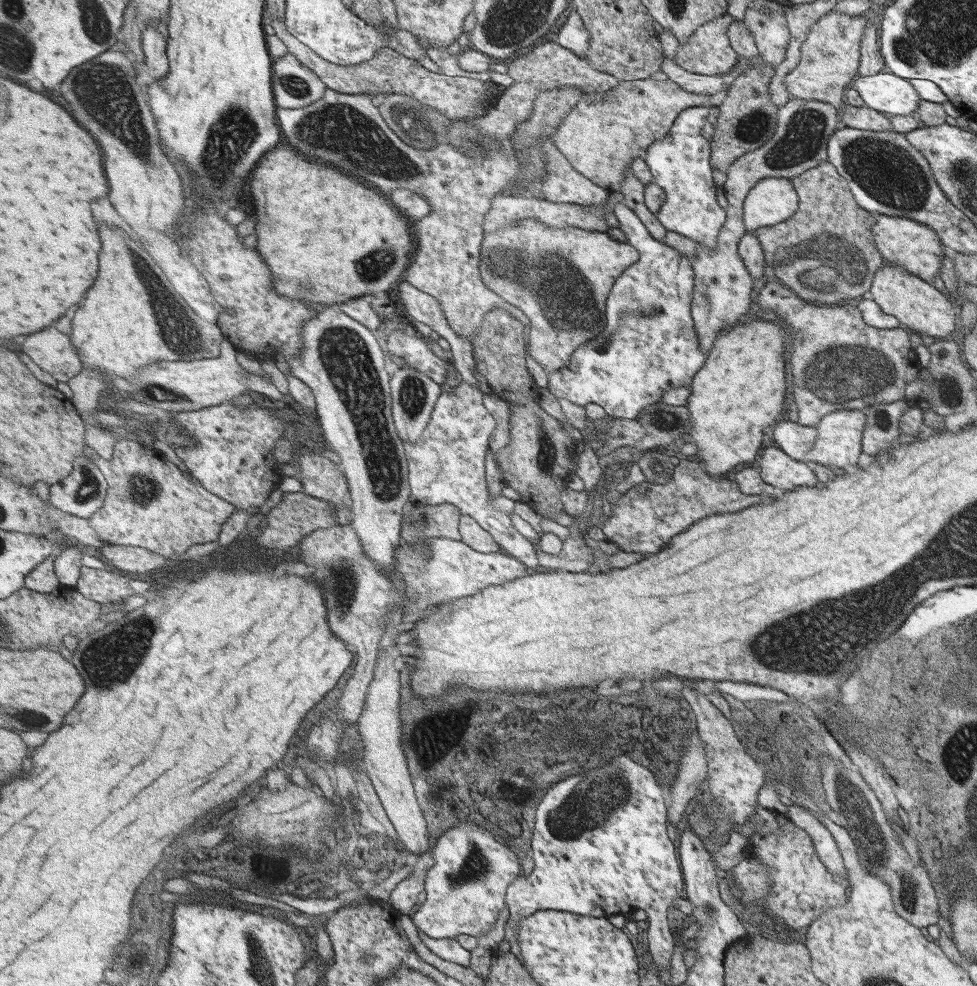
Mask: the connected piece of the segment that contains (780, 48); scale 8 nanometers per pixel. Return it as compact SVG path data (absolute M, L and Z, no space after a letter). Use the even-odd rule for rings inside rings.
M754 8L745 11L742 22L753 37L759 58L764 63L782 63L791 39L783 12L763 12Z

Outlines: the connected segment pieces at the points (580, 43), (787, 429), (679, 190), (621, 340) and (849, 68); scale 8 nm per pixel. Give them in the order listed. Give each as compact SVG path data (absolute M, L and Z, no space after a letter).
M575 10L568 12L567 20L559 28L555 42L582 58L589 50L590 34L583 27Z
M780 420L773 428L773 438L779 447L794 460L803 460L816 439L815 426L801 426L796 422Z
M710 106L689 107L679 112L666 136L654 140L654 143L646 148L644 161L653 177L652 182L662 188L666 196L666 202L659 207L655 214L663 228L686 236L711 250L717 242L719 228L722 228L725 223L726 211L724 208L719 208L715 202L714 180L711 180L711 168L709 168L709 142L699 134L703 128L703 120L709 116L709 112L711 112Z
M616 202L612 212L618 220L618 229L625 235L626 243L639 253L638 262L630 264L611 288L606 302L603 333L575 349L566 368L550 374L548 391L557 399L565 399L582 407L589 403L601 406L608 417L633 420L645 408L659 403L667 391L690 386L694 375L703 368L705 356L699 349L690 315L694 283L690 260L669 245L655 240L633 211L622 202Z
M830 11L818 19L808 30L808 36L800 48L798 66L785 76L784 83L790 96L803 100L819 100L834 106L838 111L844 106L841 96L858 72L859 45L868 24L868 16L848 15Z

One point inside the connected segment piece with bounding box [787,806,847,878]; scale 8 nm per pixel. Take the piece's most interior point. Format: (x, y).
(827, 852)

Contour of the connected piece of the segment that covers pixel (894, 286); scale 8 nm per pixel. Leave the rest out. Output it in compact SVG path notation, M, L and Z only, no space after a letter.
M884 263L874 272L871 297L881 312L894 316L899 325L916 334L934 338L948 338L956 328L955 310L941 291L937 292L929 282L903 270L900 266Z

